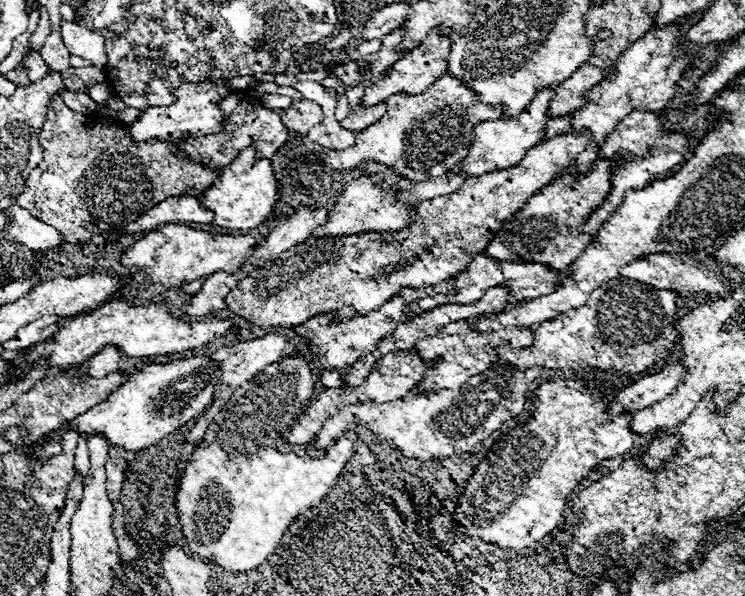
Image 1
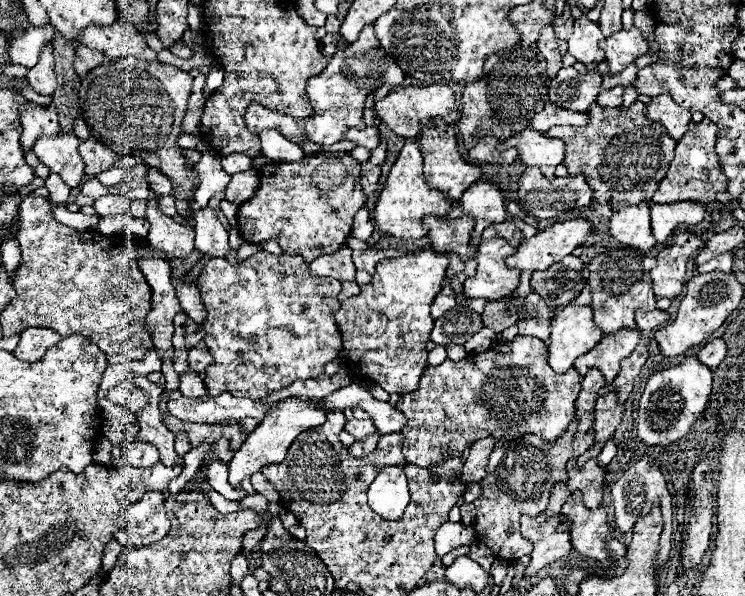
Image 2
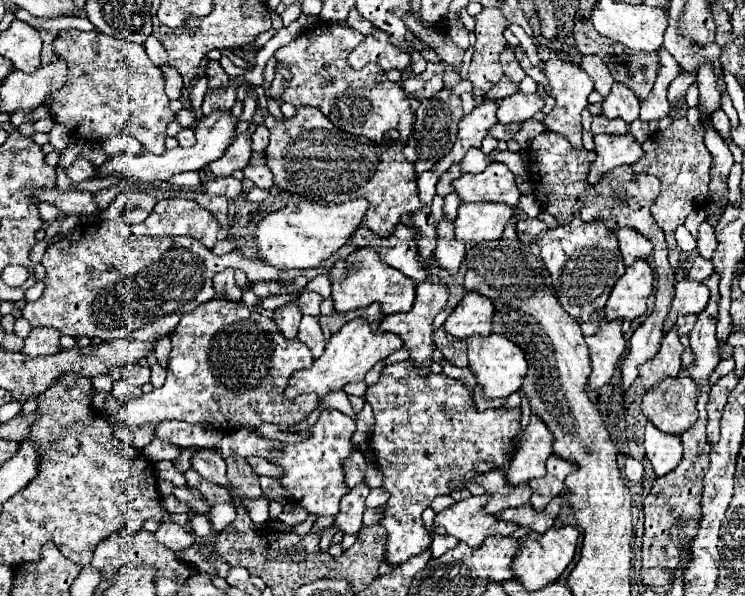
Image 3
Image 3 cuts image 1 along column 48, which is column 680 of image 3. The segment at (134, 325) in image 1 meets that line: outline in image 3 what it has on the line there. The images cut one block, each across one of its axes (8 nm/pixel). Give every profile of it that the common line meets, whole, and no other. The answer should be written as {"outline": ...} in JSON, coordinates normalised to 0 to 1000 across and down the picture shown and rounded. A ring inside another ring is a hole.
{"outline":[[[907,550],[897,554],[891,560],[886,591],[872,607],[867,607],[856,617],[859,621],[859,638],[867,648],[867,654],[875,651],[878,644],[883,644],[891,634],[907,634],[910,631],[913,614],[915,614],[915,604],[913,604],[915,591],[918,591],[918,581],[910,570]]]}

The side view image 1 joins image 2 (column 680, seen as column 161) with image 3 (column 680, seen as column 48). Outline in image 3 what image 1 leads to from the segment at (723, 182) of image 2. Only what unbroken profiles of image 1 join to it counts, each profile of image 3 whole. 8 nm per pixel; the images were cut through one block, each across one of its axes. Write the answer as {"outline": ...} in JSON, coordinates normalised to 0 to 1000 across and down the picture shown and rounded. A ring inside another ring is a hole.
{"outline":[[[921,171],[913,174],[913,181],[899,185],[902,208],[894,218],[872,225],[872,232],[862,242],[864,262],[848,275],[848,282],[856,292],[878,292],[889,305],[886,329],[872,346],[872,356],[886,383],[891,383],[894,406],[897,406],[897,426],[899,443],[907,453],[910,450],[910,413],[905,403],[907,379],[918,376],[921,362],[937,349],[945,349],[950,336],[950,309],[953,309],[953,275],[956,262],[950,248],[945,245],[945,211],[926,211],[921,201]]]}

